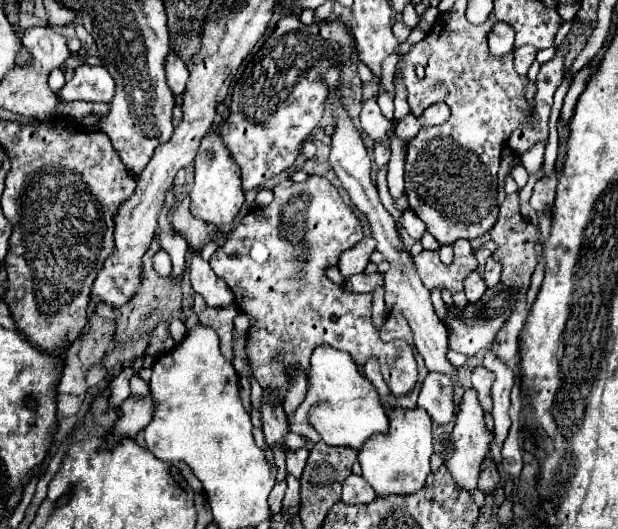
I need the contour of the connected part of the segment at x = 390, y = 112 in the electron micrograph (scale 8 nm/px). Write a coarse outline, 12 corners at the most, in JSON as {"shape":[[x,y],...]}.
{"shape":[[381,92],[377,103],[386,118],[394,119],[394,95]]}

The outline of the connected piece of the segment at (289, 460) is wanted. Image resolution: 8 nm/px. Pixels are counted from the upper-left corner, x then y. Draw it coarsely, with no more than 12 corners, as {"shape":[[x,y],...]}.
{"shape":[[308,449],[286,451],[288,473],[300,477]]}

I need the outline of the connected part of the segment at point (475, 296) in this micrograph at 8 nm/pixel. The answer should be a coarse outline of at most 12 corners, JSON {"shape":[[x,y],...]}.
{"shape":[[476,271],[464,279],[468,301],[480,301],[486,285]]}

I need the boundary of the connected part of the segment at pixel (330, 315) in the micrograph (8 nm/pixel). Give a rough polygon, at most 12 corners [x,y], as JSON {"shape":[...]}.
{"shape":[[326,177],[282,179],[210,257],[284,397],[322,343],[364,365],[372,293],[324,275],[362,237]]}

